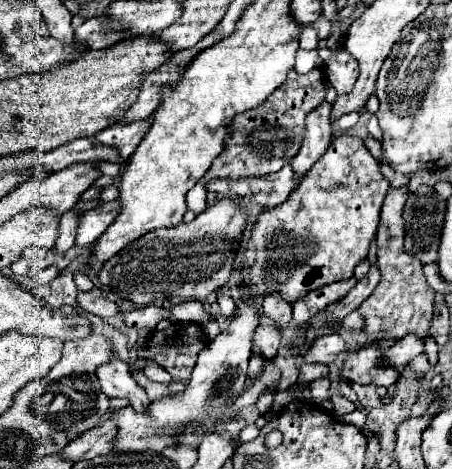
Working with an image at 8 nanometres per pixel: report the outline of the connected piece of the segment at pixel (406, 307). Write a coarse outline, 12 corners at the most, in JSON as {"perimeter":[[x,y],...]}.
{"perimeter":[[388,189],[366,333],[428,335],[434,291],[404,251],[408,189]]}

